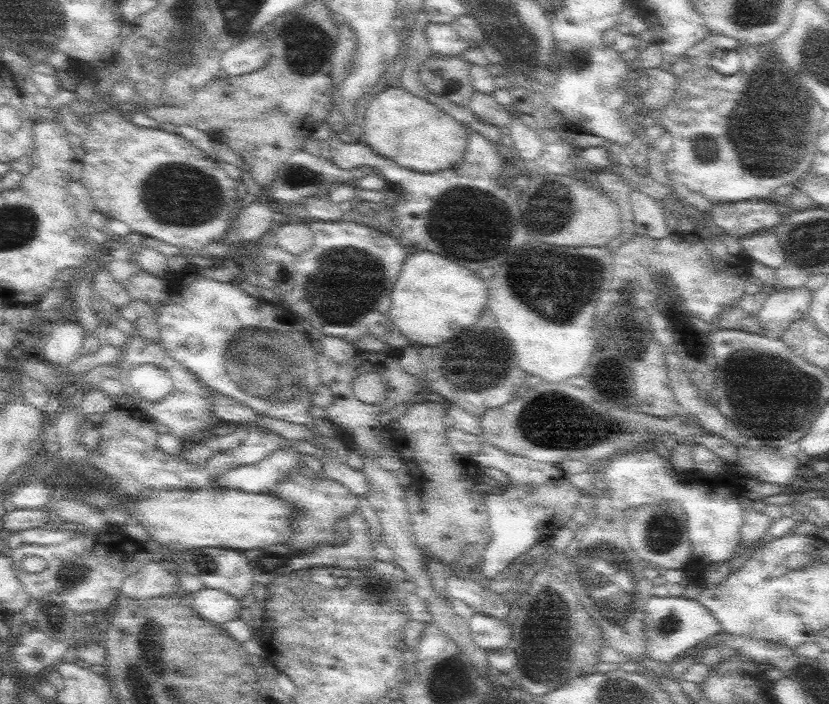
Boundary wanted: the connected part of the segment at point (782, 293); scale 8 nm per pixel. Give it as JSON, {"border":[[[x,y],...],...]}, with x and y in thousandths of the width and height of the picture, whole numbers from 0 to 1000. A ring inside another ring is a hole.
{"border":[[[972,405],[959,411],[941,409],[934,413],[912,449],[929,482],[946,477],[949,466],[964,452],[976,446],[981,412]]]}

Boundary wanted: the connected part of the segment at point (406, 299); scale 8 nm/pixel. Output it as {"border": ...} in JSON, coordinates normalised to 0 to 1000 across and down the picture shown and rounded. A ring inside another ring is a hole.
{"border":[[[526,358],[493,362],[479,398],[473,413],[472,453],[496,489],[528,491],[555,469],[572,463],[587,439],[589,412],[584,398],[574,386]]]}

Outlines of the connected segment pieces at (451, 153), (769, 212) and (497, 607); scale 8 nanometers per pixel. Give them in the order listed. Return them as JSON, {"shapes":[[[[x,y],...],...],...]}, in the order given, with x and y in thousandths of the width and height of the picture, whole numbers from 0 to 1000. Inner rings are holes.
{"shapes":[[[[485,121],[456,125],[441,152],[441,168],[431,192],[458,222],[514,250],[548,239],[560,227],[566,206],[563,182],[528,149],[499,136]]],[[[917,283],[864,287],[855,298],[854,310],[883,335],[912,334],[932,327],[943,315],[938,295],[931,287]]],[[[538,811],[539,844],[545,852],[559,852],[574,871],[581,871],[608,881],[619,864],[606,842],[590,839],[580,827],[573,828],[569,822],[555,821],[550,814]]]]}

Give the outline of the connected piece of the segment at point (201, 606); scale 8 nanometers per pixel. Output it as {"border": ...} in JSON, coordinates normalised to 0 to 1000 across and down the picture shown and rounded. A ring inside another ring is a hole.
{"border":[[[246,832],[228,849],[238,871],[258,886],[270,888],[296,874],[291,852],[268,837]]]}

